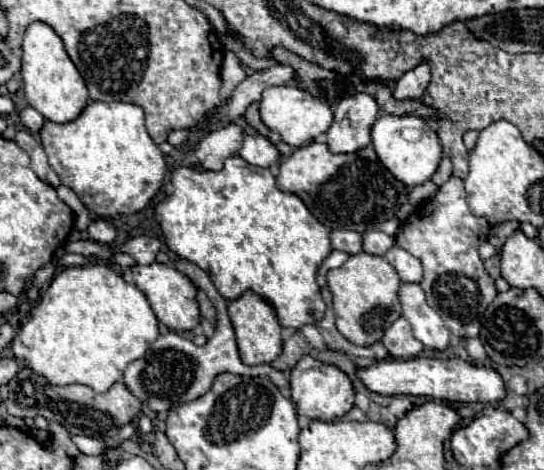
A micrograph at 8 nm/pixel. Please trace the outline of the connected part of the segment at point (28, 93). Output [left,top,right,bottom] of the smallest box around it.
[23,22,87,124]

